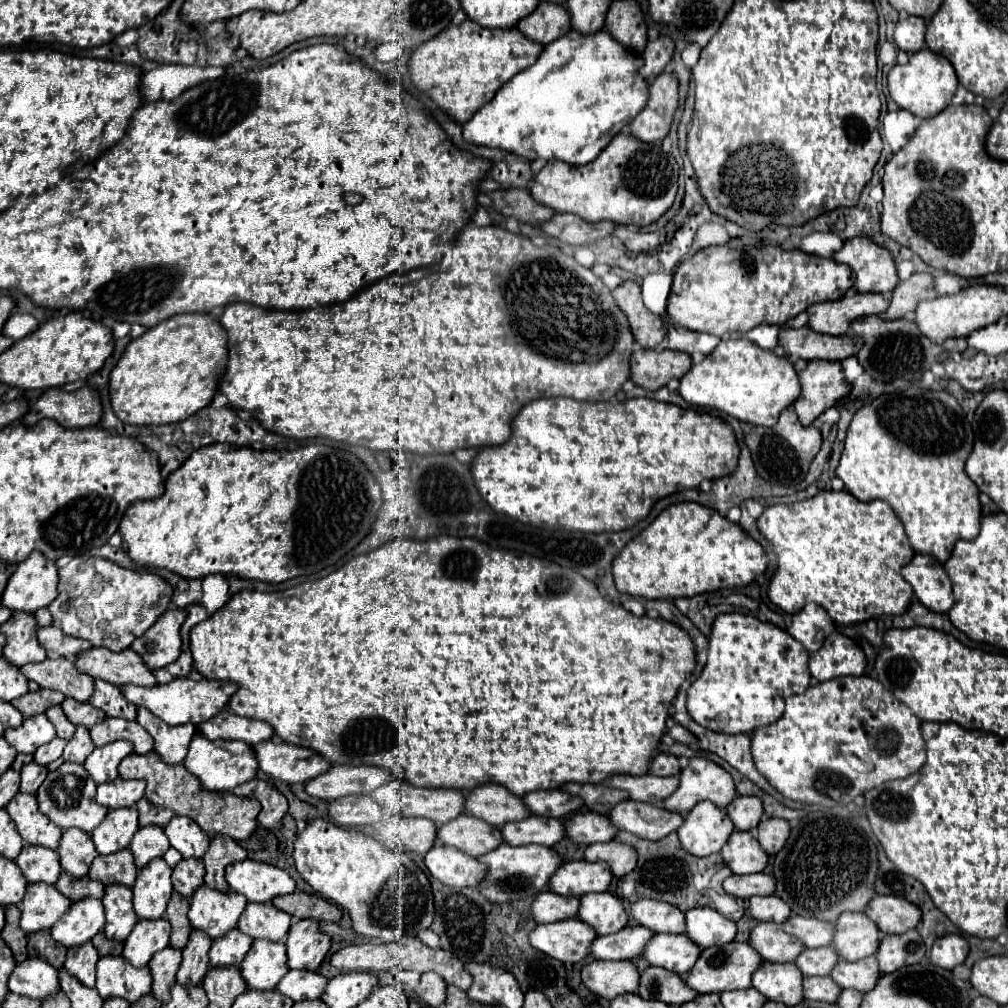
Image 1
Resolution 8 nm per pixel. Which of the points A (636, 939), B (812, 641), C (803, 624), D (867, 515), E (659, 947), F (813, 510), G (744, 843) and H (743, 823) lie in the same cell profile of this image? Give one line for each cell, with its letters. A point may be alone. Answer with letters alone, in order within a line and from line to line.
A
B C
D F
E
G
H

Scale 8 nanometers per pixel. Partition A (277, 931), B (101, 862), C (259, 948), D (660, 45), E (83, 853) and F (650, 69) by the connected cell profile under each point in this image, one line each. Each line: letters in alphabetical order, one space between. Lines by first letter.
A
B
C
D F
E

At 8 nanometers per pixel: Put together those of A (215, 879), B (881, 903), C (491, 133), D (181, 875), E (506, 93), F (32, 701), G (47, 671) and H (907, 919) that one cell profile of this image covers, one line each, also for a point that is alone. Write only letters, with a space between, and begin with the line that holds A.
A
B H
C E
D
F
G

